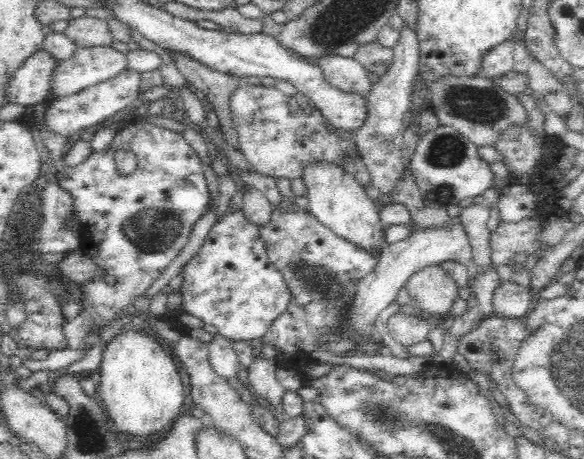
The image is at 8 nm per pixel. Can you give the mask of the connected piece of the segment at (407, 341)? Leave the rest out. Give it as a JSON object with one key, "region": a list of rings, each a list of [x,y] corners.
{"region":[[[402,312],[390,317],[387,325],[389,334],[397,344],[401,344],[408,349],[424,341],[433,327],[435,326],[421,318],[408,316]]]}

